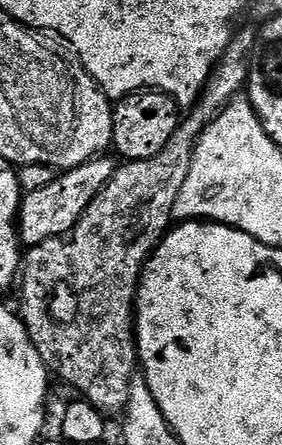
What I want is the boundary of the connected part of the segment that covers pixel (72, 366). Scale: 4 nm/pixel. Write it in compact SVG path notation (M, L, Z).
M237 28L231 40L228 41L227 47L221 54L217 56L215 65L210 72L204 87L201 89L195 103L190 107L190 113L184 118L181 118L179 125L175 132L171 135L168 141L160 148L153 157L142 159L141 161L123 162L124 166L117 168L113 172L112 178L106 183L106 187L100 189L100 194L92 200L86 207L86 211L82 211L82 215L78 219L78 223L74 223L74 227L70 231L66 231L57 237L47 237L41 245L31 246L23 254L22 268L18 278L18 290L20 289L20 309L18 308L18 316L23 321L28 337L32 341L32 346L38 351L38 355L44 361L45 367L48 368L49 374L61 377L65 386L71 387L73 390L77 389L79 396L83 400L92 404L93 408L99 410L104 415L116 413L120 408L123 410L128 405L129 389L134 382L132 372L137 372L138 369L138 354L136 352L136 334L134 332L134 298L136 295L136 287L140 283L140 274L142 266L148 260L153 249L160 244L161 237L168 232L170 226L173 224L174 218L172 216L172 207L180 194L181 187L184 186L184 181L188 178L188 169L192 165L192 152L195 149L196 143L199 141L200 134L204 132L204 128L231 102L239 93L240 90L247 84L248 81L248 66L251 64L252 52L255 49L257 30L253 29L239 29Z

